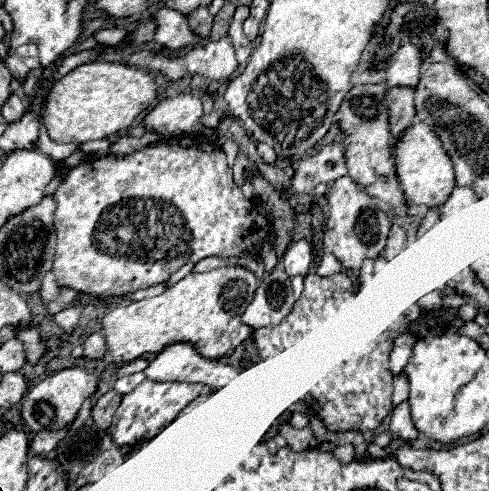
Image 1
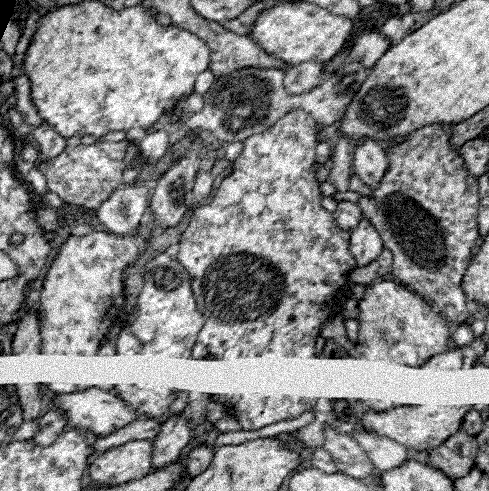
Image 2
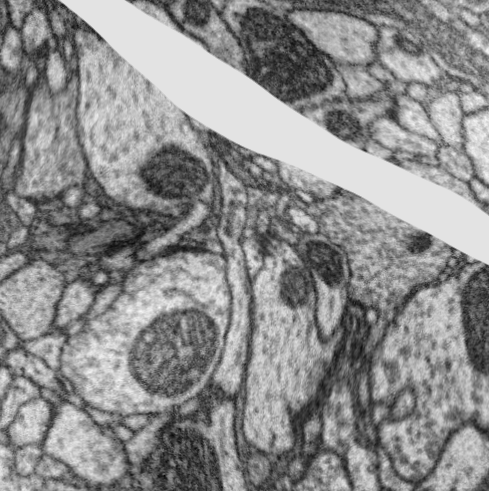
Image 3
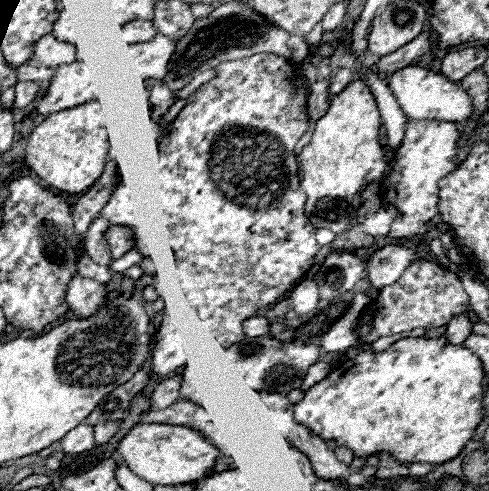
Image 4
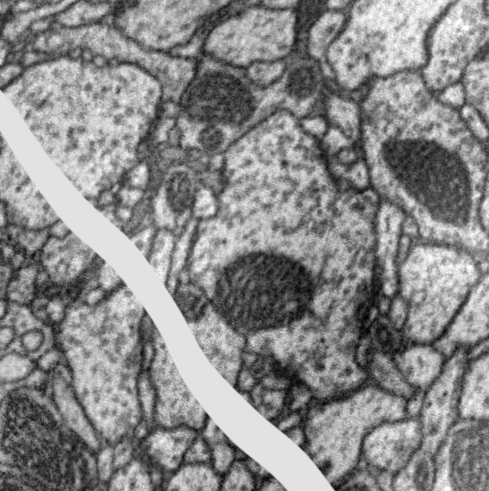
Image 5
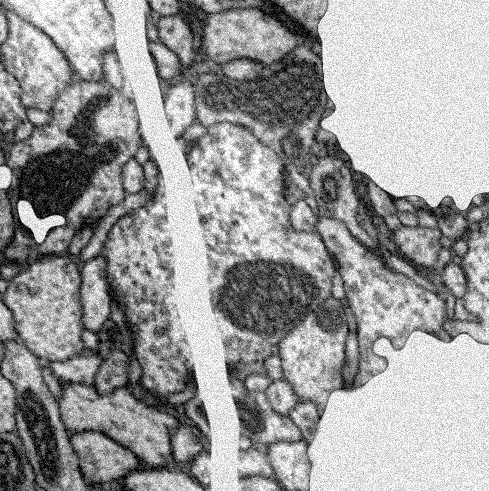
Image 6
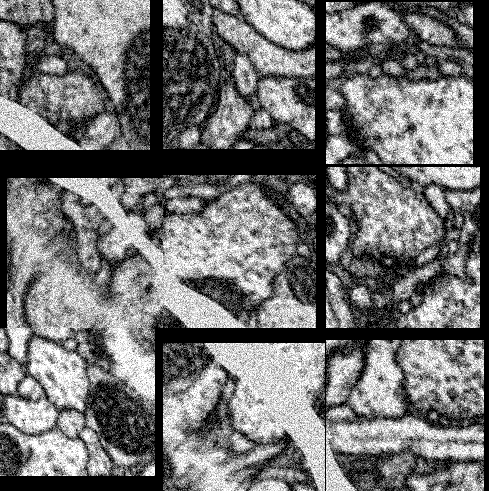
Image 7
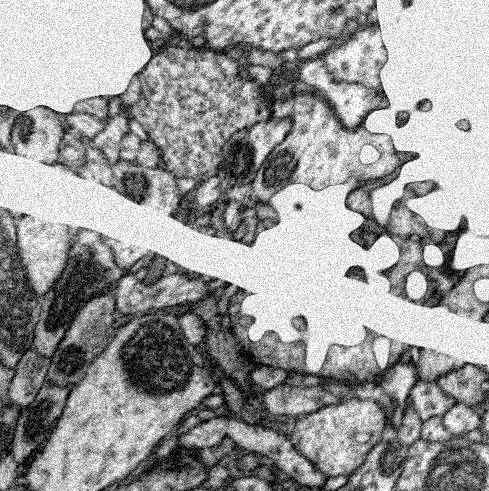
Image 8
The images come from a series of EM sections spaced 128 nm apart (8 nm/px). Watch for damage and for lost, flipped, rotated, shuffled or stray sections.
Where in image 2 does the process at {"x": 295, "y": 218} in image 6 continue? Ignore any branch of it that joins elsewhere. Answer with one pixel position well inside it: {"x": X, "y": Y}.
{"x": 204, "y": 181}

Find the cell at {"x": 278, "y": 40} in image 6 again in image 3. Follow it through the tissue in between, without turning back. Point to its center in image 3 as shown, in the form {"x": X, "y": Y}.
{"x": 343, "y": 38}

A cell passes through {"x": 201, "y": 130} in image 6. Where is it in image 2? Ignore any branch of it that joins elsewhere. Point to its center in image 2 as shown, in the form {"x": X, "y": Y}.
{"x": 323, "y": 150}

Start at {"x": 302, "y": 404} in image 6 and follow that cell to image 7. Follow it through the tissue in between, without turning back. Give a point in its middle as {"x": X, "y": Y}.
{"x": 342, "y": 432}

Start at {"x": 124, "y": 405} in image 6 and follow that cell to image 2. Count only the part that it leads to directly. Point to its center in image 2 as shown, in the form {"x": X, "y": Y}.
{"x": 237, "y": 477}

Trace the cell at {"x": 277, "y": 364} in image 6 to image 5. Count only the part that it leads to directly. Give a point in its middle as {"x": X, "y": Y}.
{"x": 246, "y": 380}

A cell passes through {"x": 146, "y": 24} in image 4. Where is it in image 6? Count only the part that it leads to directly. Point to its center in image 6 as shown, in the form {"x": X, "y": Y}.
{"x": 82, "y": 369}

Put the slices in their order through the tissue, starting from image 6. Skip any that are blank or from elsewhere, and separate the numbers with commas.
6, 5, 2, 4, 7, 1, 8, 3

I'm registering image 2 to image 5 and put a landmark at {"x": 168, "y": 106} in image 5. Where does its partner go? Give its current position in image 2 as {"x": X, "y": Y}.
{"x": 208, "y": 78}

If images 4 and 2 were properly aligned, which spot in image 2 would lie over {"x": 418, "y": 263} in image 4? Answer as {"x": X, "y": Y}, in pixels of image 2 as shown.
{"x": 87, "y": 206}

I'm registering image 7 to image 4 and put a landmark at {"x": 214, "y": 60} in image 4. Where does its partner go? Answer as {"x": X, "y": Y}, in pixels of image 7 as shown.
{"x": 119, "y": 390}

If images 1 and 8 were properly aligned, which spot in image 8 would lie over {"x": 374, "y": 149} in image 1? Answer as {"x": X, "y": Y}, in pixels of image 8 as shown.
{"x": 82, "y": 299}

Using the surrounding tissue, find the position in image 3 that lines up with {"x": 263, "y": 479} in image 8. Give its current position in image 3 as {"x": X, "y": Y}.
{"x": 13, "y": 234}

